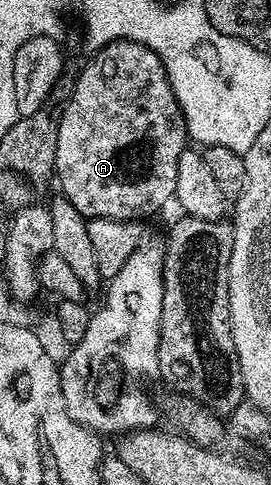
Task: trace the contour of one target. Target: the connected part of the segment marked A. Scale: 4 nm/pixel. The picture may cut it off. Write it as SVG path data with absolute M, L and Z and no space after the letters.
M113 41L110 45L105 45L102 49L96 50L92 56L93 61L86 63L85 70L81 74L76 74L73 93L64 102L66 103L65 110L60 110L58 138L55 140L55 157L51 165L54 170L57 169L57 181L61 184L60 192L69 200L71 207L75 207L75 211L79 211L86 219L102 217L116 221L140 222L141 217L149 217L152 213L159 212L168 201L174 200L177 160L187 147L185 117L181 114L181 108L177 105L175 91L171 87L167 71L163 67L159 55L155 55L155 51L151 51L151 47L134 41Z

